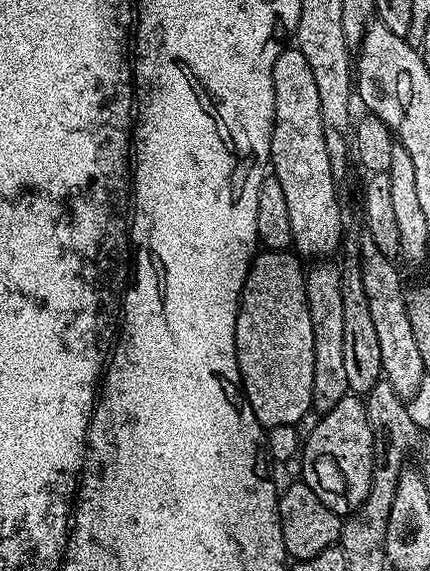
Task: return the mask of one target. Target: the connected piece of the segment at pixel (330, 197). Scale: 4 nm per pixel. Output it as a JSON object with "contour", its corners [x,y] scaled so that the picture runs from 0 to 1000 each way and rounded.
{"contour":[[[686,79],[663,86],[647,107],[637,107],[633,140],[637,219],[628,299],[642,308],[647,324],[656,324],[656,338],[665,345],[679,433],[700,448],[719,447],[726,457],[744,457],[793,438],[802,412],[791,342],[781,336],[786,313],[767,296],[758,238],[749,233],[749,184],[740,184],[740,149],[730,144],[730,128],[712,100],[702,100],[698,84]]]}

